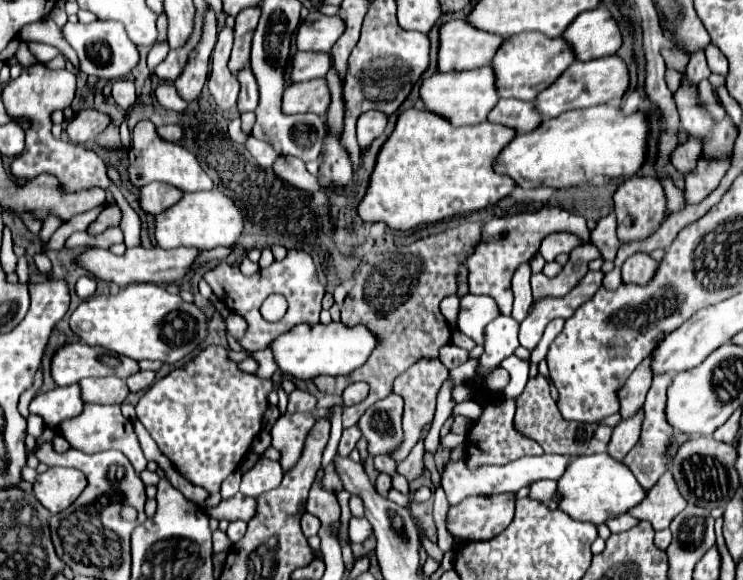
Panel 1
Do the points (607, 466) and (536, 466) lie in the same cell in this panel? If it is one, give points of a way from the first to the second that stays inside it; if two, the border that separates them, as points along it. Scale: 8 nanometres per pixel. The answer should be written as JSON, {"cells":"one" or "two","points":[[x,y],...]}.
{"cells":"two","points":[[558,480],[563,476],[563,473],[565,473],[567,467],[576,459],[576,456]]}

